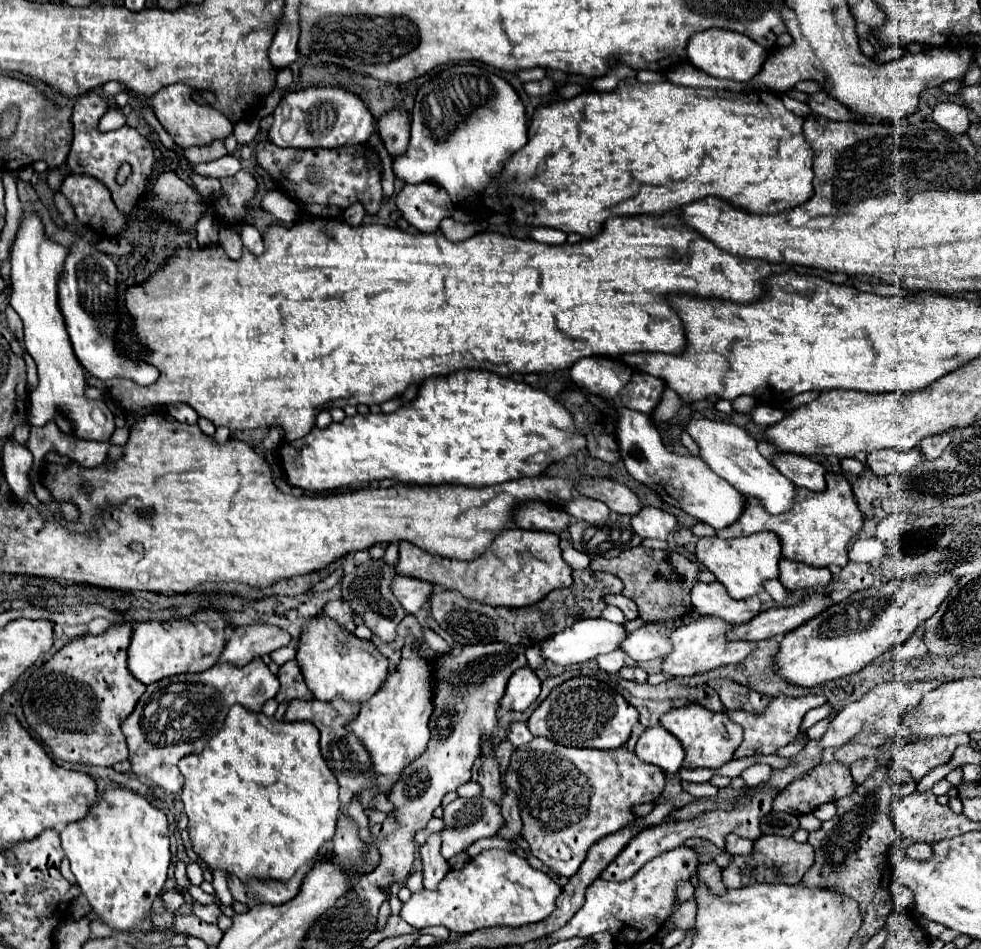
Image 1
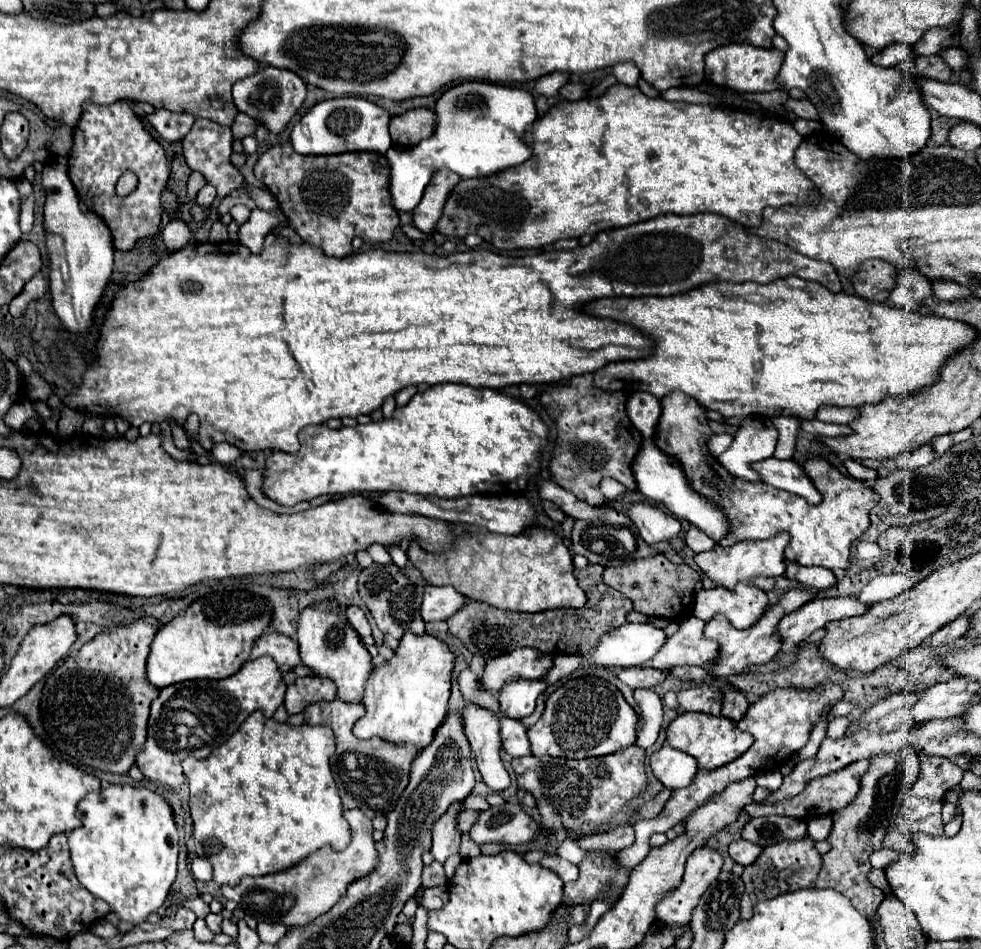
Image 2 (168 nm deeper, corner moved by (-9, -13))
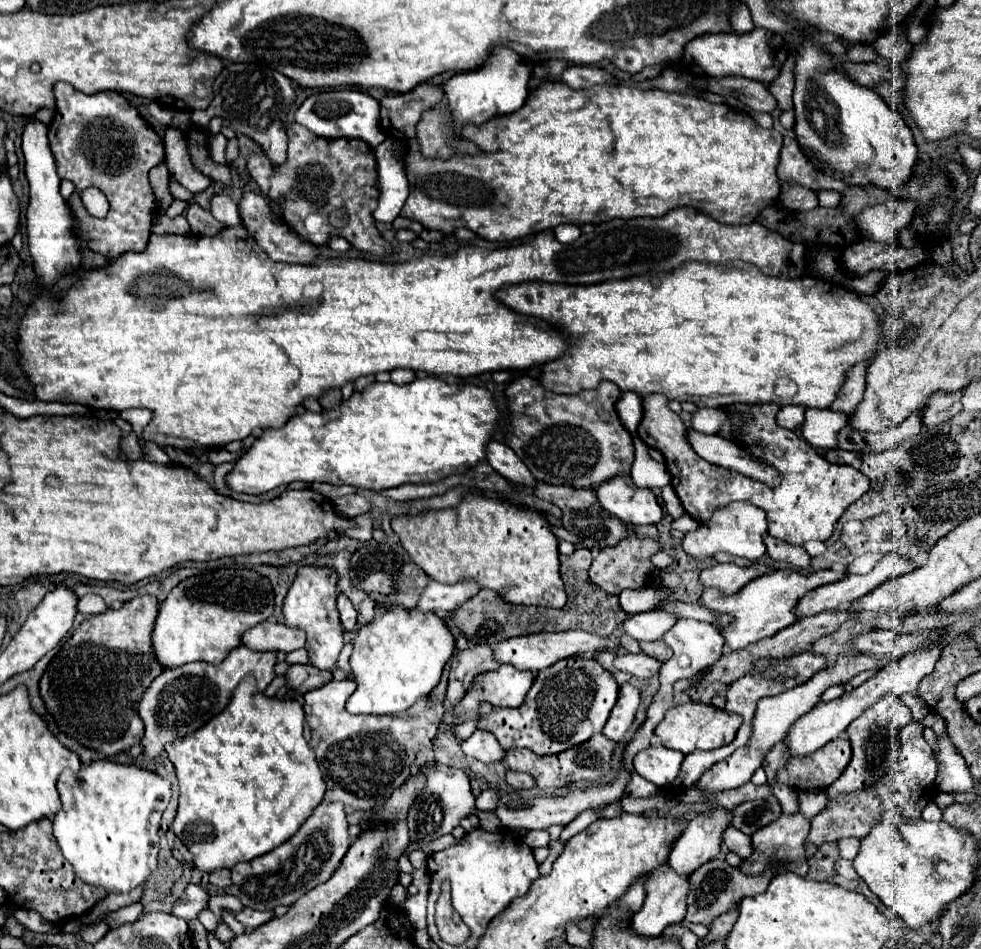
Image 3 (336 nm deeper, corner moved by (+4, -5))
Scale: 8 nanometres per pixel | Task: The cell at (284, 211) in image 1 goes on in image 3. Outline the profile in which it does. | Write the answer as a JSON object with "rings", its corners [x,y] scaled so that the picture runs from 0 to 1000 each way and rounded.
{"rings":[[[218,204],[214,209],[214,223],[220,232],[228,234],[230,238],[245,238],[245,234],[247,234],[243,215],[230,204]]]}

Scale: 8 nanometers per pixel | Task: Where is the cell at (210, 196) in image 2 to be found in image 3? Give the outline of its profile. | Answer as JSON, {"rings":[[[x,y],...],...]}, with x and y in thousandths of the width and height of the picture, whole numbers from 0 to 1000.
{"rings":[[[194,215],[190,221],[190,232],[194,234],[196,247],[204,249],[220,249],[222,244],[230,242],[230,236],[224,236],[212,221],[204,219],[202,215]]]}

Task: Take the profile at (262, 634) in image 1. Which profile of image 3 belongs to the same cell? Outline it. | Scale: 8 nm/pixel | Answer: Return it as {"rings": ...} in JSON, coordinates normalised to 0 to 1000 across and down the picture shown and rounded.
{"rings":[[[275,653],[255,662],[247,670],[247,679],[257,685],[298,687],[298,685],[310,683],[310,677],[312,677],[312,668],[306,662],[298,662],[298,660],[275,655]]]}

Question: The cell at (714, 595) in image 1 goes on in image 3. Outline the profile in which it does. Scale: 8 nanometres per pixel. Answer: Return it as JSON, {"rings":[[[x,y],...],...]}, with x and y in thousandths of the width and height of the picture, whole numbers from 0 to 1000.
{"rings":[[[769,592],[762,599],[754,599],[750,594],[728,594],[714,603],[714,611],[720,620],[728,617],[736,622],[738,626],[748,626],[771,607],[777,607],[783,603],[785,603],[785,596],[775,594],[775,592]]]}

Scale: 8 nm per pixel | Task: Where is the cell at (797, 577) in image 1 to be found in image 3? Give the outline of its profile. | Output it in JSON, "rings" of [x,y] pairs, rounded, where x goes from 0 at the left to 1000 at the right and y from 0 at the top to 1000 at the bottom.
{"rings":[[[779,563],[779,573],[781,573],[781,582],[785,588],[795,590],[795,592],[803,592],[809,599],[822,599],[826,592],[826,586],[822,584],[822,580],[818,575],[803,573],[803,571],[783,565],[783,563]]]}

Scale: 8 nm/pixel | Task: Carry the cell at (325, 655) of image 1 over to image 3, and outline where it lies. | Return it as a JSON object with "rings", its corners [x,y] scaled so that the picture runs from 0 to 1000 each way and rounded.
{"rings":[[[306,596],[302,609],[294,622],[290,632],[290,651],[298,662],[308,662],[312,666],[312,685],[316,691],[316,700],[326,706],[338,706],[343,702],[345,689],[351,681],[349,674],[349,658],[343,643],[343,613],[345,605],[336,596]]]}

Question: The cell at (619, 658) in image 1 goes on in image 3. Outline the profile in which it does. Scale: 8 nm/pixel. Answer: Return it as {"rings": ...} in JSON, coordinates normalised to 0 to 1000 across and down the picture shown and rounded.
{"rings":[[[632,689],[632,691],[628,691],[626,702],[628,702],[628,706],[642,708],[648,714],[663,714],[663,712],[671,710],[675,700],[661,689]]]}

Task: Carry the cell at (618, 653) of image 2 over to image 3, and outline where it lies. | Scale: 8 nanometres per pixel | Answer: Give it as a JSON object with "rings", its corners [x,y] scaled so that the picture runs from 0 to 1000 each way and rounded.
{"rings":[[[661,643],[661,645],[652,645],[642,649],[640,653],[636,653],[636,668],[648,672],[648,674],[671,674],[679,668],[679,664],[683,664],[689,655],[693,653],[691,647],[685,647],[681,643]]]}

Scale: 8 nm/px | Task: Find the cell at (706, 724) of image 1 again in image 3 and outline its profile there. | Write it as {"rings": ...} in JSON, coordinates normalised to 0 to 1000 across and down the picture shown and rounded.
{"rings":[[[699,740],[683,746],[677,754],[677,759],[667,767],[667,773],[673,778],[673,782],[679,788],[691,790],[695,795],[703,795],[707,790],[728,790],[734,786],[740,786],[748,780],[756,759],[752,752],[742,752],[738,748],[728,746],[726,742],[716,740]]]}

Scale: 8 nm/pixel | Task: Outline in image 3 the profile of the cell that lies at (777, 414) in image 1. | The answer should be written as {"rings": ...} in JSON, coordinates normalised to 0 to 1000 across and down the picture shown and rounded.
{"rings":[[[799,428],[799,430],[795,430],[791,440],[793,440],[793,447],[797,451],[809,453],[820,445],[820,434],[822,434],[820,428]]]}

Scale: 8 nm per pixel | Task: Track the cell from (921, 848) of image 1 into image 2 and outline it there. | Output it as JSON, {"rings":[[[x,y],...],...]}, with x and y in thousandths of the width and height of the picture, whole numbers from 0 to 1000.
{"rings":[[[900,894],[900,896],[894,896],[894,898],[888,900],[888,913],[890,913],[890,915],[904,915],[904,913],[910,910],[912,906],[916,906],[918,902],[920,902],[920,898]]]}

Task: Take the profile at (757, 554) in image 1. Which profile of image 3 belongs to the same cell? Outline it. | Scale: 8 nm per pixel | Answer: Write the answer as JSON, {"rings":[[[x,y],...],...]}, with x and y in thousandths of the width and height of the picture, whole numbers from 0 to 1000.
{"rings":[[[748,529],[738,535],[732,535],[720,552],[714,552],[707,561],[699,561],[695,569],[697,582],[707,588],[726,588],[730,582],[742,582],[762,590],[775,590],[781,584],[777,563],[783,561],[783,550],[777,535],[771,535],[762,529]]]}

